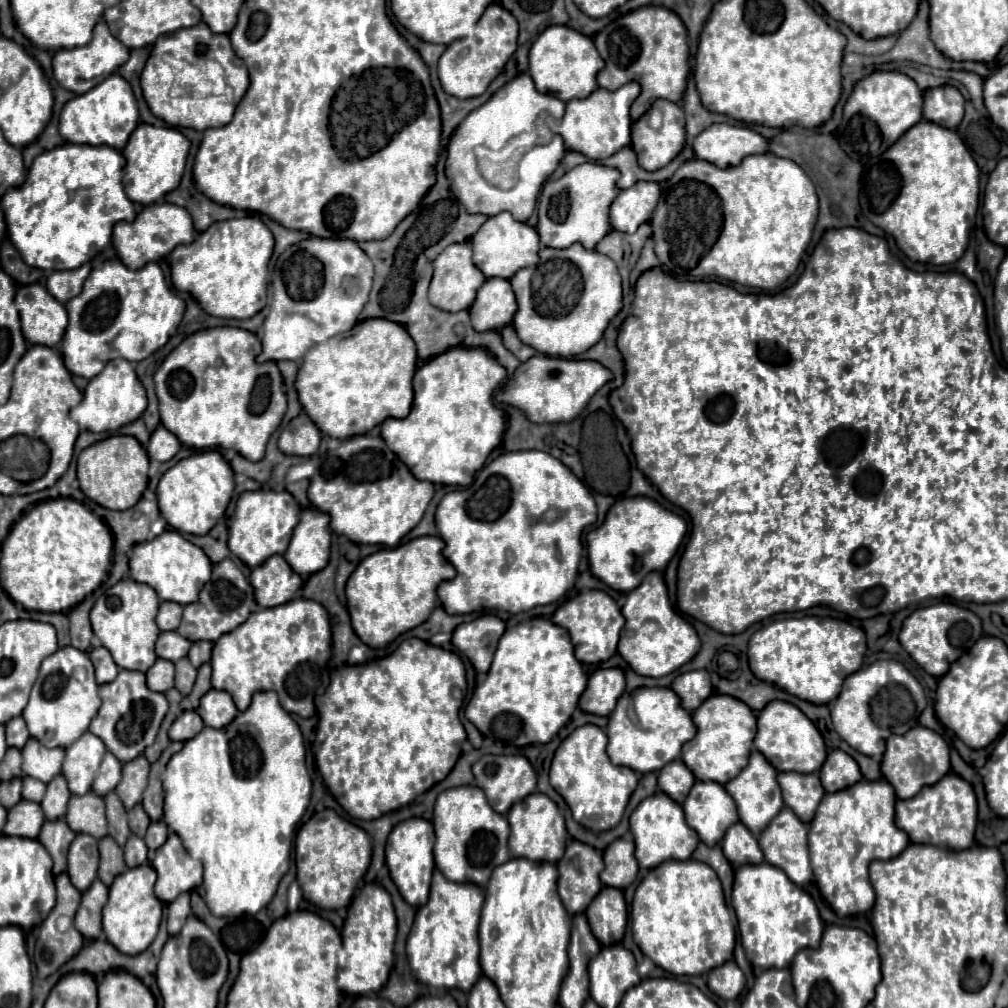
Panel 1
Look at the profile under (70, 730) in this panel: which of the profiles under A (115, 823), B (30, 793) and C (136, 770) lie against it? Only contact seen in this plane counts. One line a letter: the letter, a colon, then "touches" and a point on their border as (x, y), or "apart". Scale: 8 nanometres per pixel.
A: apart
B: apart
C: apart

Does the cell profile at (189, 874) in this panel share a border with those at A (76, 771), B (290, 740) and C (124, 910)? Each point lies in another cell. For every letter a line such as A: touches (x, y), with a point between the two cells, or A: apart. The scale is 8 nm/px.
A: apart
B: touches (189, 854)
C: touches (154, 884)

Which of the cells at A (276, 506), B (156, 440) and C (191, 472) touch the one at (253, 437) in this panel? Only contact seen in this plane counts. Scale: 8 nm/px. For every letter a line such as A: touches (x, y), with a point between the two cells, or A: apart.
A: apart
B: touches (172, 433)
C: touches (209, 449)

